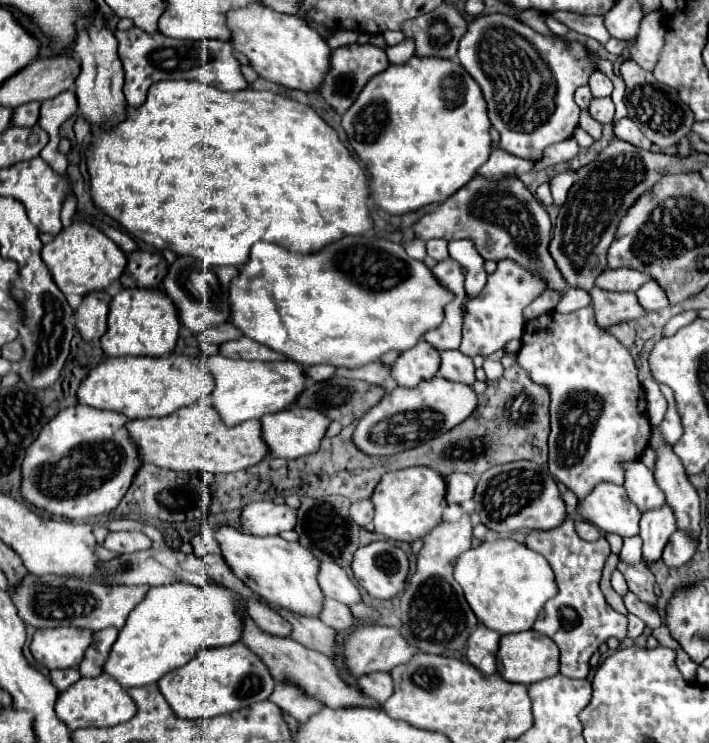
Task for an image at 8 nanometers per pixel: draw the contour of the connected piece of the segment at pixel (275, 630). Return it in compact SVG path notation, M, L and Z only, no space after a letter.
M249 599L247 611L249 611L249 617L257 623L257 627L263 633L273 635L273 637L289 637L291 635L291 625L281 615L277 615L273 609L269 609L267 605L263 605L255 599Z

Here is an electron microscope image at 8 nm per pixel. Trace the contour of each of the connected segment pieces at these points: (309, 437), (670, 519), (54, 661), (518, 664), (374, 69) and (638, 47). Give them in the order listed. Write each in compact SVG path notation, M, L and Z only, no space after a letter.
M295 407L261 417L263 439L271 451L271 457L283 457L283 459L297 459L297 457L315 453L319 449L319 443L321 443L329 423L331 423L331 419L323 417L323 413L319 413L317 409L295 409Z
M669 505L643 513L639 537L643 541L643 563L645 565L657 563L661 559L663 547L667 545L673 531L675 531L675 517Z
M55 627L37 629L31 641L33 657L47 669L69 669L83 661L87 647L95 641L89 629Z
M533 629L503 635L499 641L499 653L497 653L497 671L503 679L511 683L523 683L531 685L537 681L543 681L547 677L553 677L559 673L559 647L545 635L535 633Z
M353 43L353 45L347 45L347 47L333 49L333 53L331 53L331 71L325 77L325 83L321 85L319 93L339 115L343 115L355 103L355 97L359 97L359 93L363 91L367 81L371 77L379 75L381 71L385 71L387 67L389 67L389 61L387 61L385 49L375 47L371 43L365 43L365 45Z
M663 13L645 15L645 19L641 21L639 35L629 49L631 59L637 65L641 65L643 69L653 71L657 57L659 57L659 51L665 45L665 31L667 31L667 27L663 21Z

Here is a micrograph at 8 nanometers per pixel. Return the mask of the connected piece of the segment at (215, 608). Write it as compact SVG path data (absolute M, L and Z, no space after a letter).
M191 583L151 587L147 597L127 617L103 669L125 689L157 683L169 671L189 663L201 649L241 641L243 621L239 609L245 607L245 603L247 599L239 597L235 591L211 583L203 587Z

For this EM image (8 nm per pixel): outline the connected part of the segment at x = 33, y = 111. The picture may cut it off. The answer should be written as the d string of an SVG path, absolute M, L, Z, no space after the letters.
M31 101L25 105L19 105L13 113L13 125L25 125L25 127L33 127L39 119L39 101Z

